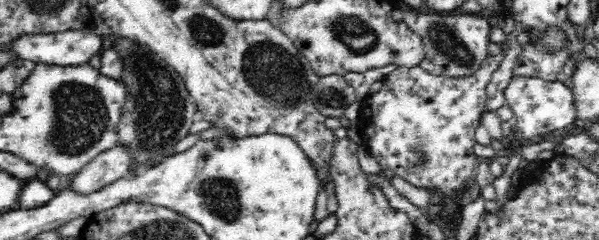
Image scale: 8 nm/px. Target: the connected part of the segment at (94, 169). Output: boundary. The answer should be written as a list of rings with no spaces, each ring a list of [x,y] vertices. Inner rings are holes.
[[[120,146],[110,148],[74,173],[68,190],[80,196],[88,196],[124,177],[127,168],[127,151]]]

